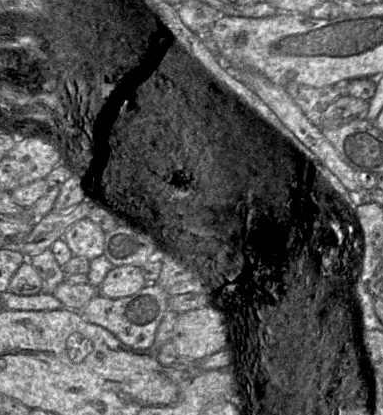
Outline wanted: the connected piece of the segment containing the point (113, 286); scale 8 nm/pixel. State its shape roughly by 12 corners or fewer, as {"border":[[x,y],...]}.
{"border":[[114,266],[99,295],[117,299],[145,286],[139,267]]}

